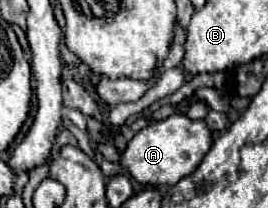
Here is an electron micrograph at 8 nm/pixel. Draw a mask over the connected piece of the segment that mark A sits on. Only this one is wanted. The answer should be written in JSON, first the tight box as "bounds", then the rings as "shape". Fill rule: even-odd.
{"bounds":[121,113,211,185],"shape":[[[175,113],[141,129],[121,155],[121,165],[143,185],[175,185],[201,165],[203,157],[211,149],[211,143],[211,129],[207,129],[205,119],[193,121],[185,113]]]}

